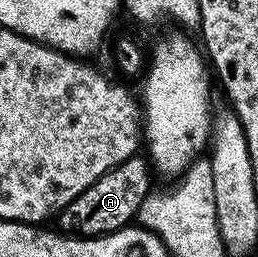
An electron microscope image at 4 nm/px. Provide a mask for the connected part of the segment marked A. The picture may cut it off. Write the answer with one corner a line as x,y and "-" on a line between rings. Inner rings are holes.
139,154
109,169
101,178
97,178
97,182
93,182
93,186
77,194
77,198
73,198
69,206
57,213
58,231
78,237
104,236
119,228
128,227
134,221
141,202
145,202
145,198
152,191
151,176
153,177
151,166

